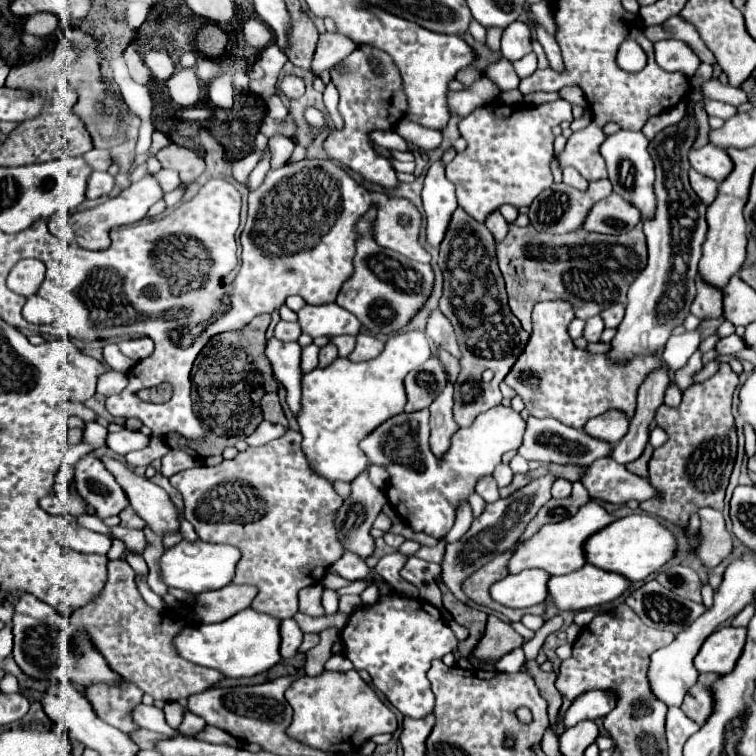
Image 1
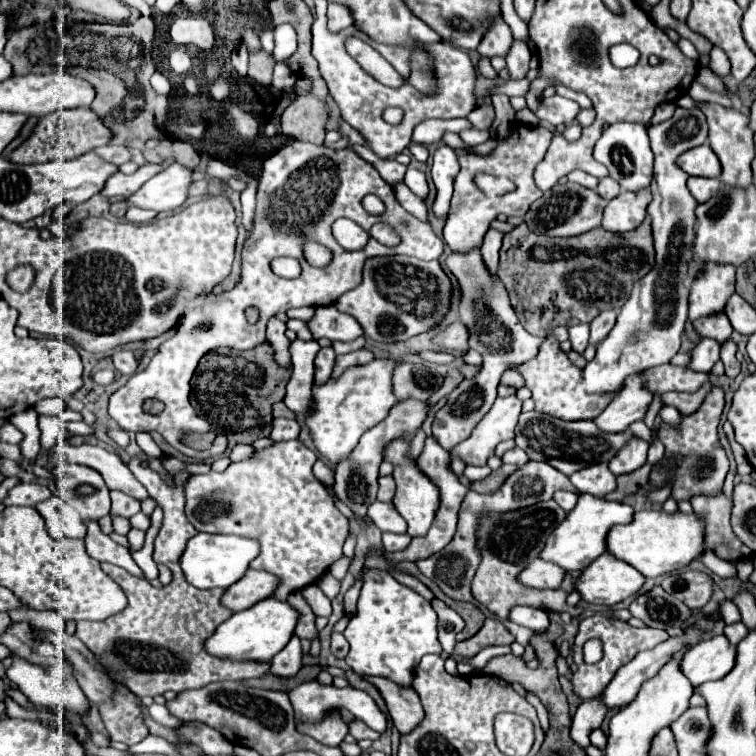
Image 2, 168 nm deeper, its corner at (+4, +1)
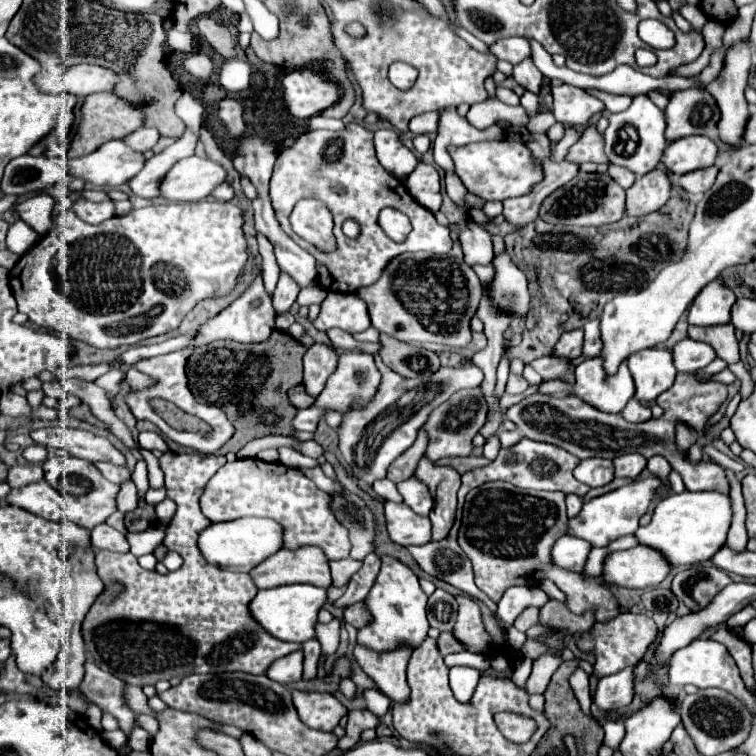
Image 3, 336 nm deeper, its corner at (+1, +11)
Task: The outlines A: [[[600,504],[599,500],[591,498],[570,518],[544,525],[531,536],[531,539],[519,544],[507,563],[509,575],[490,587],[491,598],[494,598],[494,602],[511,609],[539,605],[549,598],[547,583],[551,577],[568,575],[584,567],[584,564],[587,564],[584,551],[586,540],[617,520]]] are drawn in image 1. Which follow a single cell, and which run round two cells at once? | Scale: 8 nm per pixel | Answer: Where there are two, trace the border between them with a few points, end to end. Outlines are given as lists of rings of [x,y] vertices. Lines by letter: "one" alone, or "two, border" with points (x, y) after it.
A: two, border (509, 574), (536, 567), (545, 570), (552, 576)

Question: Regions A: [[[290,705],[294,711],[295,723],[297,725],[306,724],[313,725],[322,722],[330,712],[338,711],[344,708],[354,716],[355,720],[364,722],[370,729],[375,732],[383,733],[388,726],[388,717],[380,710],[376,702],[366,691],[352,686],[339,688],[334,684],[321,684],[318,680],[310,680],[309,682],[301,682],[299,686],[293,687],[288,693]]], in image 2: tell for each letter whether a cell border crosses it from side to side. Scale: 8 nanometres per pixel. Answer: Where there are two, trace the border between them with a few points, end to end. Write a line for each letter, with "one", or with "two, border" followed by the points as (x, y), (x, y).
A: one

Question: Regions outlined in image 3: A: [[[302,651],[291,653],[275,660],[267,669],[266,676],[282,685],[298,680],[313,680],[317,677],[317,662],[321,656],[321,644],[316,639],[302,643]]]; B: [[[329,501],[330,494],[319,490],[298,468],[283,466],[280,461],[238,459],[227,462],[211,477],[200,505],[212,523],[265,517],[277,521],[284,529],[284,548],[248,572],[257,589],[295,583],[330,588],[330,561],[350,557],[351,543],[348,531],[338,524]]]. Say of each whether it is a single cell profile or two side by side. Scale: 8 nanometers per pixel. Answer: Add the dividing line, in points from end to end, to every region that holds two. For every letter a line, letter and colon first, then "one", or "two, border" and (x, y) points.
A: two, border (302, 650), (302, 664), (302, 678)
B: two, border (284, 548), (295, 549), (300, 545), (316, 545), (329, 561)

